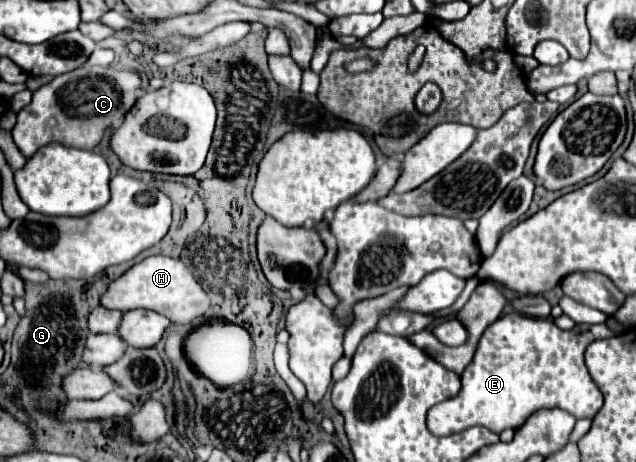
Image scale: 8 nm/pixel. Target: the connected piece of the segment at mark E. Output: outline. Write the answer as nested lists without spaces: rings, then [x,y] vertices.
[[[508,313],[492,323],[482,335],[476,355],[462,373],[462,389],[454,399],[434,405],[428,411],[428,429],[432,435],[452,435],[468,427],[482,425],[492,433],[500,435],[504,429],[518,429],[524,421],[540,409],[564,409],[576,419],[592,419],[602,407],[602,393],[592,381],[586,365],[584,351],[596,339],[612,337],[614,333],[604,325],[576,325],[570,331],[562,331],[554,325],[552,319],[536,319],[520,313]]]

